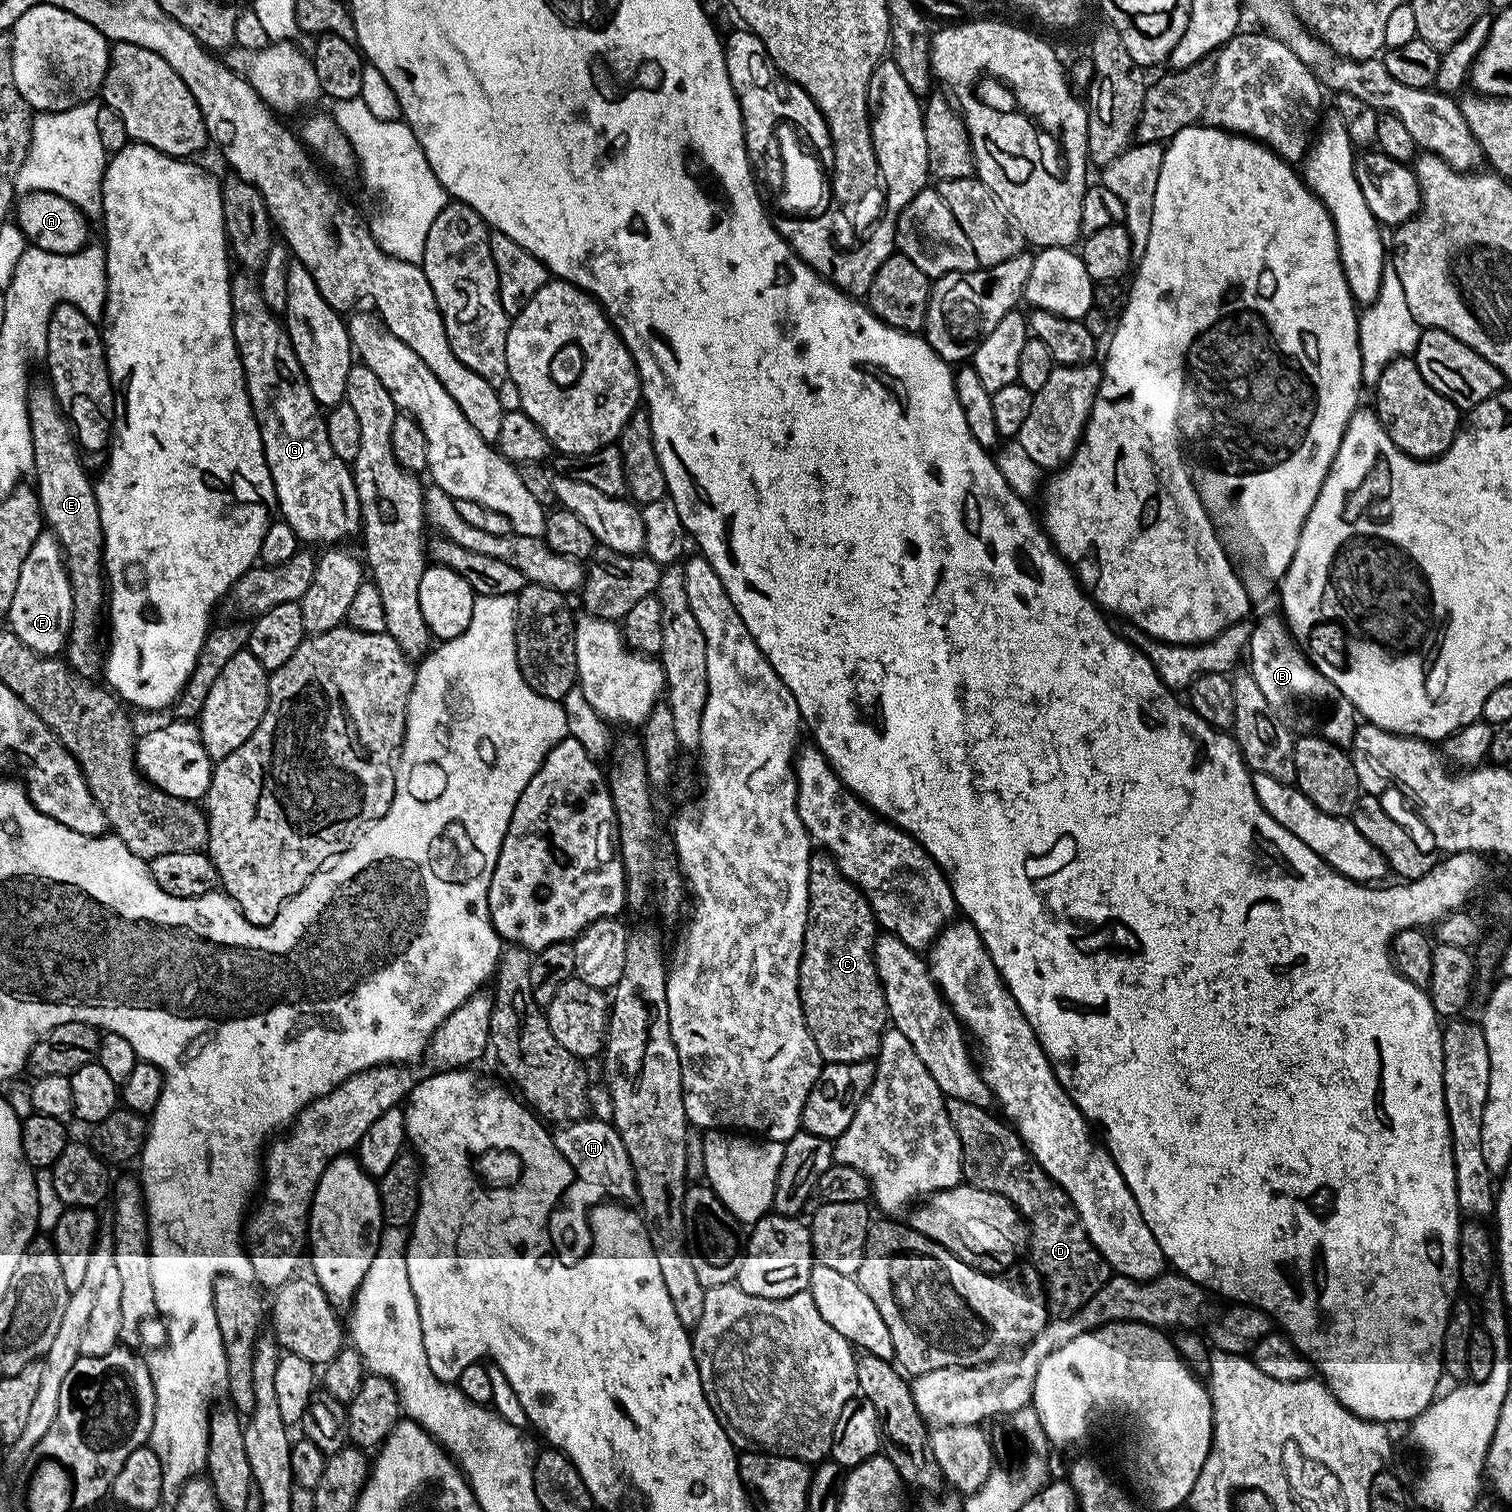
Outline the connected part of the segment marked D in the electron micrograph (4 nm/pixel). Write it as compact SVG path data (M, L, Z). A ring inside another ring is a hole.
M945 1099L944 1105L948 1111L950 1122L960 1139L960 1154L962 1157L962 1176L967 1183L975 1188L990 1190L994 1194L1002 1194L1012 1205L1020 1211L1024 1223L1028 1225L1028 1243L1030 1245L1031 1263L1038 1269L1044 1282L1044 1293L1048 1296L1049 1317L1065 1320L1074 1313L1081 1312L1106 1286L1114 1273L1108 1263L1102 1258L1102 1254L1088 1240L1086 1230L1078 1218L1075 1208L1072 1207L1070 1198L1062 1191L1060 1185L1054 1183L1038 1166L1038 1162L1028 1153L1027 1148L1020 1143L1019 1136L999 1115L991 1116L988 1108L979 1108L970 1102Z

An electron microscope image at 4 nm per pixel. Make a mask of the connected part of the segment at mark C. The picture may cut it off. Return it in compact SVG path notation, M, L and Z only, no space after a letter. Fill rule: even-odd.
M813 851L808 871L808 925L800 959L800 1005L821 1061L857 1064L872 1060L880 1053L880 1043L890 1021L884 991L872 961L872 947L877 935L876 916L864 891L845 878L827 852Z

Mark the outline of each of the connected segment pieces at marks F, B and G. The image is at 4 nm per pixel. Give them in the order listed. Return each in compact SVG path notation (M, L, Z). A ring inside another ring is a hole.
M50 530L42 531L34 538L26 562L22 562L22 574L18 574L18 590L14 590L14 602L6 617L7 627L20 639L43 656L60 656L65 651L72 629L74 598L64 565L64 551L58 538Z
M1264 614L1261 620L1253 623L1252 636L1246 649L1246 656L1252 659L1250 671L1254 682L1258 682L1266 702L1277 710L1284 707L1292 708L1300 704L1296 712L1300 716L1309 716L1320 723L1319 735L1330 742L1341 746L1351 745L1358 727L1358 713L1356 707L1330 682L1330 678L1323 676L1312 663L1304 657L1304 653L1296 647L1295 640L1288 634L1288 625L1276 614Z
M252 274L239 275L231 277L232 333L242 362L252 411L256 414L262 434L262 446L270 478L274 482L279 515L280 512L284 515L281 516L283 523L292 527L297 541L304 543L305 540L308 544L324 544L323 546L339 545L347 536L352 536L355 532L357 535L362 528L356 479L352 477L351 467L342 458L338 458L338 454L334 454L330 446L330 438L324 425L325 413L310 390L291 338L288 337L287 327L282 323L281 317L272 312L270 306L266 306L266 298L262 298L257 277Z

